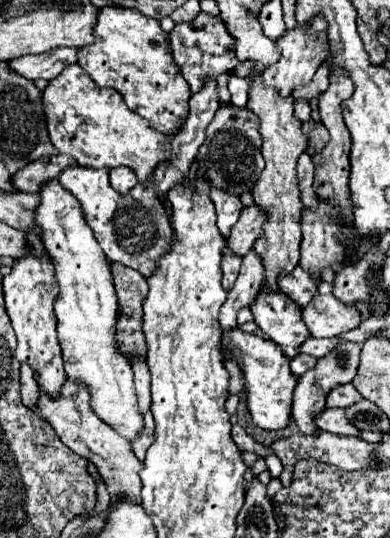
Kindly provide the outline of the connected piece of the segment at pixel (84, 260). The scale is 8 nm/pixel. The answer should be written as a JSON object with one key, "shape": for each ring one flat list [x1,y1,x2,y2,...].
{"shape":[[48,180,38,192,40,204,34,210,34,224,42,234,46,252,54,264,54,276,60,294,54,302,58,318,58,342,64,354,64,370,68,380,90,388,90,406,94,414,114,428,130,444,142,434,142,414,136,408,136,392,132,382,132,366,118,352,114,340,116,324,116,292,112,268,94,240,92,228,82,216,82,204,70,196,58,180]]}

